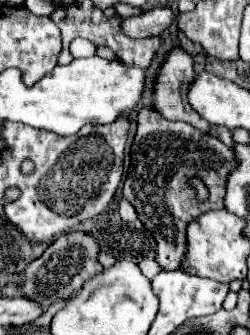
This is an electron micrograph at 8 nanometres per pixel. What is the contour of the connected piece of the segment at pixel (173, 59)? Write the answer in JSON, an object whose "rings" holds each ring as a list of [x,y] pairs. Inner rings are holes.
{"rings":[[[173,46],[157,70],[153,104],[167,120],[181,120],[201,132],[209,132],[209,122],[187,102],[187,84],[191,84],[193,78],[193,58],[181,46]]]}

